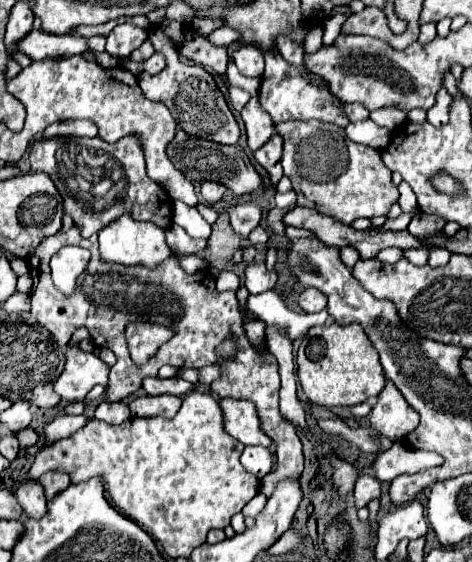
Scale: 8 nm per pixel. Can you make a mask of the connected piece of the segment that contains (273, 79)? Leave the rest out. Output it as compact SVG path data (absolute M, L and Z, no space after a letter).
M264 54L266 68L260 78L260 104L272 116L272 120L286 122L286 120L320 120L332 122L340 128L348 124L348 118L330 102L330 94L310 84L294 66L290 66L280 54Z

